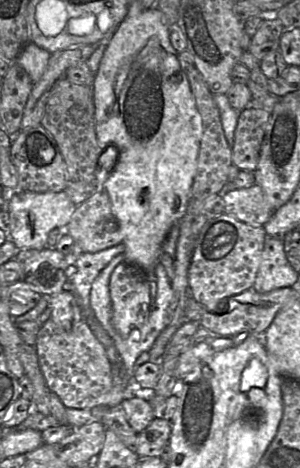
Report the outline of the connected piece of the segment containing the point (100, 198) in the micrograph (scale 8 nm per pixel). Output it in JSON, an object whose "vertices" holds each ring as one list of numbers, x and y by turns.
{"vertices":[[106,191,97,192,77,205,65,229,82,252,99,252,123,241]]}

